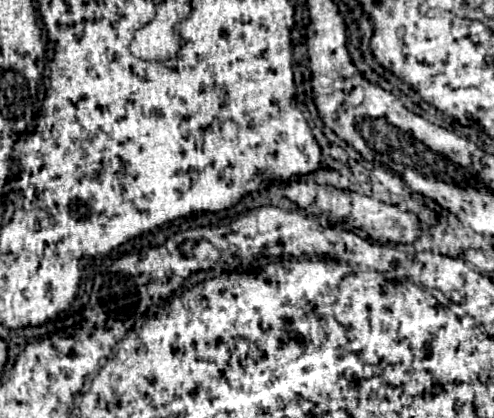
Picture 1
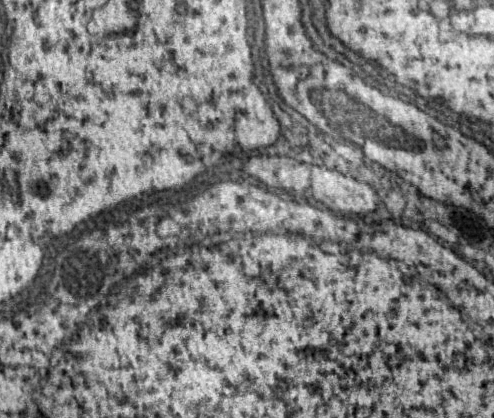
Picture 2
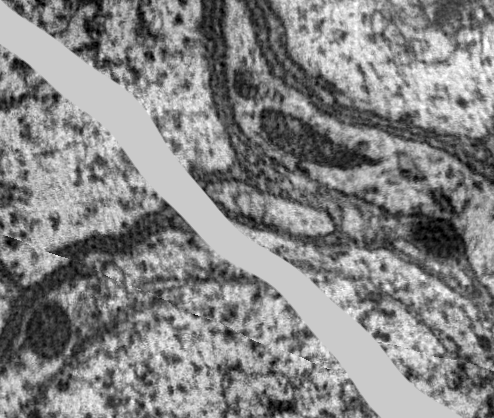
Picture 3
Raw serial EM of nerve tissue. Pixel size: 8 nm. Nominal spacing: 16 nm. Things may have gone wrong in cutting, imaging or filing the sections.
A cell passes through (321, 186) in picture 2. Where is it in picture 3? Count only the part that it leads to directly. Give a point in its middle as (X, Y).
(282, 214)

